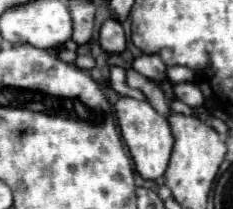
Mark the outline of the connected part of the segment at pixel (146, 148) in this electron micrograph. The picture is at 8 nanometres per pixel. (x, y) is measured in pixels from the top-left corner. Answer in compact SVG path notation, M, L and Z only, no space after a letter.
M119 97L119 101L115 103L115 113L117 113L117 121L121 127L121 135L129 147L129 153L133 157L135 169L139 171L139 175L143 179L159 179L163 177L171 151L173 151L173 135L171 135L171 127L169 121L165 117L161 117L149 101L145 99L133 99L133 97Z

